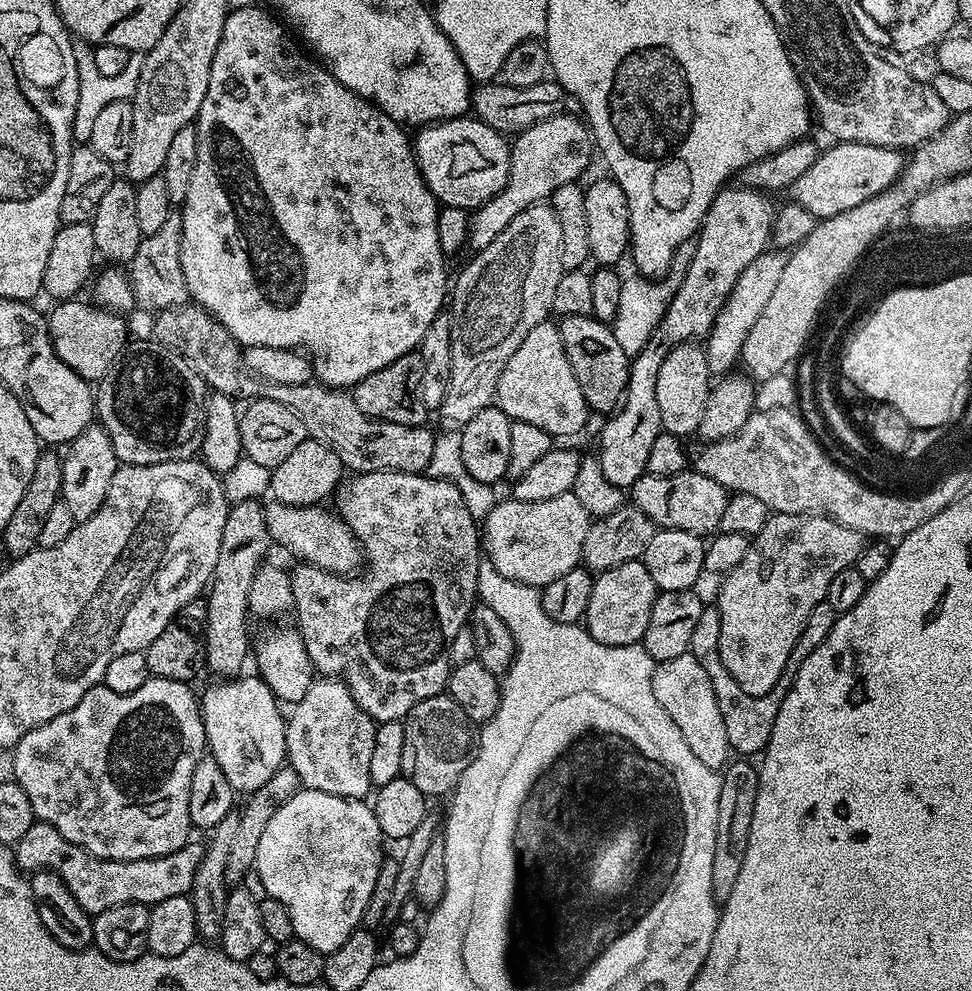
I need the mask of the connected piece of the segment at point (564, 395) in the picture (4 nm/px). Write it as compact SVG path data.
M551 319L536 324L534 330L522 338L522 346L510 354L510 362L506 362L498 378L495 403L509 420L530 422L530 426L546 430L553 438L576 436L583 430L590 409L563 349L562 334Z

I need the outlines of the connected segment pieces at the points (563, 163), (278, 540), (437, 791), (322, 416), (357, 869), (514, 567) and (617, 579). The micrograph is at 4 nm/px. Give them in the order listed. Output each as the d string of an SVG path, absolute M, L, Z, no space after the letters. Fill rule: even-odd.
M561 114L551 116L524 132L519 133L510 144L510 174L503 190L494 198L475 209L470 216L470 244L479 250L490 246L506 226L522 210L541 202L551 201L558 186L575 184L588 168L594 156L594 141L591 131L579 115Z
M275 502L265 503L264 517L269 541L275 547L277 544L278 547L285 548L290 555L297 556L297 561L313 564L314 567L327 572L337 572L339 576L355 573L362 564L362 549L355 534L344 525L343 520L331 511L323 512L322 509L320 506L303 508Z
M447 694L431 696L418 702L402 721L406 730L406 746L402 748L402 773L425 798L447 797L456 787L458 778L476 755L478 728L472 719Z
M319 382L295 384L294 386L265 383L263 387L263 399L282 402L282 406L290 406L290 410L294 410L294 414L298 414L298 418L302 418L309 437L322 442L330 450L334 450L334 454L338 454L338 458L344 463L345 469L349 473L418 472L424 474L431 469L428 467L431 466L432 459L436 456L436 440L432 437L432 432L428 426L411 428L394 422L370 418L366 414L362 414L362 410L358 410L358 406L352 401L351 395L347 391L339 388L328 388Z
M301 787L300 791L295 792L276 811L274 818L270 818L270 823L266 825L266 831L262 833L262 838L258 841L258 854L256 855L254 871L262 878L262 886L266 886L268 899L277 900L286 910L286 914L290 914L290 922L294 926L295 939L306 942L310 946L314 946L314 950L327 954L338 950L338 946L342 946L342 942L346 942L346 938L350 938L350 934L361 927L364 911L374 894L374 882L378 882L380 866L386 859L384 844L386 845L386 837L380 833L378 818L371 803L364 800L347 800L334 794L322 794L322 790L310 790L309 788Z
M571 491L548 501L507 498L494 505L482 520L482 552L502 578L540 590L581 563L589 527L586 506Z
M643 559L622 562L622 566L614 566L593 579L590 606L586 606L584 611L583 627L606 646L641 643L646 626L650 626L650 610L654 610L657 595L656 583L654 578L650 578L650 570L646 570Z

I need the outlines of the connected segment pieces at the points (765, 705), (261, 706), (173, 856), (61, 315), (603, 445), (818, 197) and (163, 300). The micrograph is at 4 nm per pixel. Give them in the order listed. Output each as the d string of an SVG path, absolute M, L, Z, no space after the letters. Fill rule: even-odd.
M826 602L814 606L810 618L806 622L803 640L794 642L794 650L786 662L786 670L782 670L782 678L770 690L770 694L765 696L751 696L730 678L730 670L722 666L720 657L720 647L718 638L720 637L720 612L714 606L705 606L702 610L702 618L698 618L698 627L694 630L694 638L690 638L690 651L694 658L698 658L698 663L702 665L702 670L706 670L706 678L710 678L710 686L714 686L714 698L718 698L718 710L722 710L722 722L726 722L726 738L728 739L729 749L737 757L752 758L752 755L763 753L768 746L768 739L774 730L774 718L778 718L778 710L790 690L794 686L794 678L798 678L798 670L802 670L802 662L822 646L826 634L834 626L837 612Z
M248 675L212 682L216 684L199 697L207 751L222 766L226 782L236 794L251 794L266 786L277 770L285 767L288 754L286 716L280 713L281 705L259 675Z
M39 822L30 826L26 834L14 846L16 867L21 873L31 874L45 870L58 874L62 882L78 898L78 906L95 917L102 910L110 910L110 906L123 904L153 905L166 902L166 898L188 896L194 886L198 874L198 866L204 857L205 845L189 842L178 850L158 858L142 858L141 860L103 860L62 838L58 830L49 824Z
M84 298L59 301L56 309L47 313L48 333L54 350L66 366L70 366L83 380L98 382L107 374L116 359L124 352L129 343L128 324L123 315L111 308L87 304Z
M725 186L717 192L714 202L708 207L688 270L680 286L675 287L664 317L648 339L647 346L631 357L628 388L623 401L605 419L608 421L600 432L598 459L602 474L606 474L606 482L628 490L638 482L640 476L647 473L646 457L650 454L654 438L658 438L662 430L656 397L658 370L669 348L693 338L707 337L716 315L720 313L720 307L726 302L730 290L734 290L734 282L738 282L738 274L742 274L742 270L746 270L746 266L750 266L750 262L754 262L754 258L761 256L769 247L772 222L777 213L777 209L772 208L772 200L771 195L754 188Z
M839 142L833 143L831 146L833 148L828 148L825 152L823 149L817 155L814 166L810 166L810 170L806 170L806 174L802 174L802 178L798 178L798 182L794 182L790 189L791 203L801 204L806 210L810 210L810 214L814 214L817 221L830 218L834 214L842 214L842 210L850 210L870 198L882 194L904 171L905 153L895 148L866 146L865 144L841 144Z
M173 210L170 218L166 218L165 224L155 234L141 239L138 254L134 254L134 258L130 261L132 296L136 300L137 309L145 308L149 314L155 314L189 303L186 274L182 274L181 234L182 218L179 211Z

